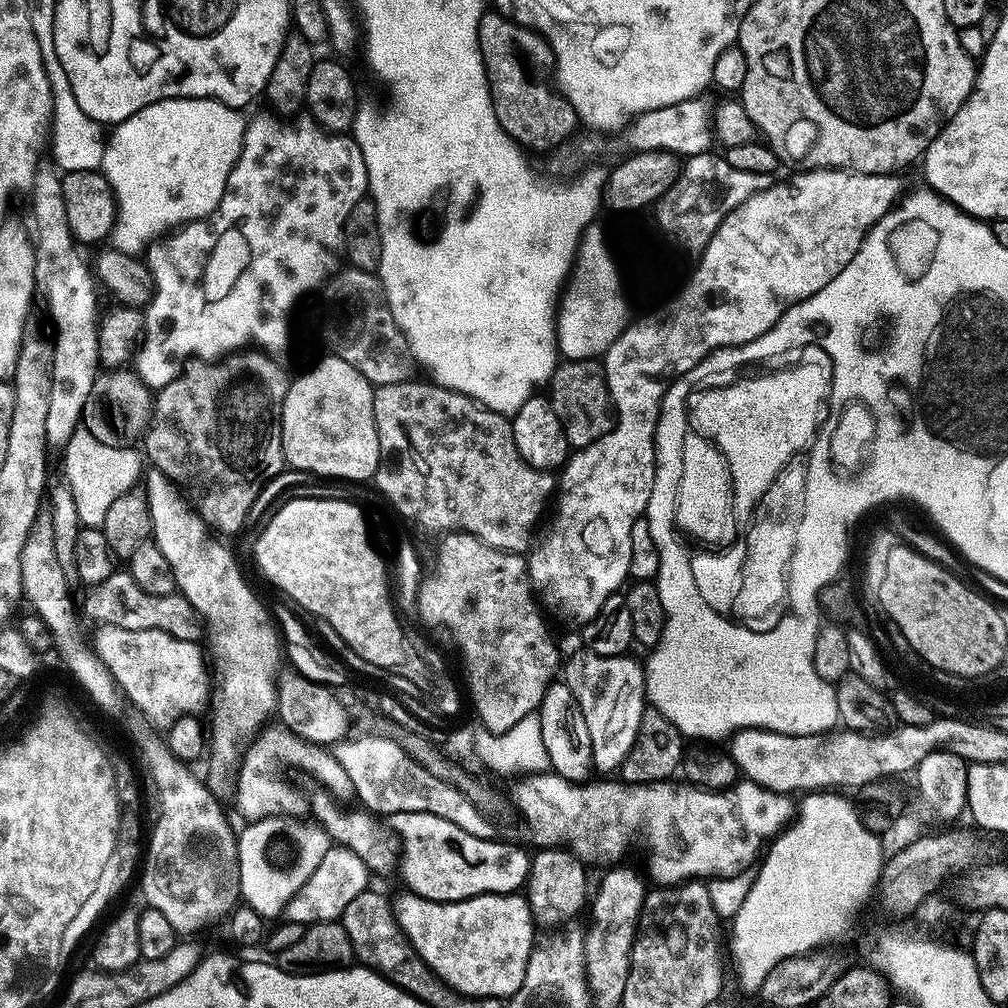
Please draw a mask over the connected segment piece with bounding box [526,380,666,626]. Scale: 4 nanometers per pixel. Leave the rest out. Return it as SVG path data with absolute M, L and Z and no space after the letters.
M644 380L640 388L624 388L620 393L617 391L614 408L618 415L612 429L598 438L598 442L573 451L563 465L558 476L558 495L554 500L556 517L552 520L552 529L541 538L540 545L538 540L526 560L528 579L538 593L539 603L549 613L557 612L564 620L573 616L580 626L589 624L598 610L602 610L606 598L625 587L630 570L630 530L634 522L644 515L656 477L658 457L654 434L665 387L665 381Z

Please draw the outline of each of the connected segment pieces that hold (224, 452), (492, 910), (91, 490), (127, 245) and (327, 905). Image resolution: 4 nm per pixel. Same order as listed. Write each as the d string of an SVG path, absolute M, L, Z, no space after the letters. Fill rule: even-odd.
M242 350L223 362L193 358L184 365L180 375L154 396L151 427L142 437L143 455L155 471L186 490L187 499L200 519L217 533L236 532L250 520L260 487L286 468L280 419L290 376L284 373L282 365L272 360L275 359L271 355L256 350Z
M400 890L396 897L391 897L390 903L396 925L404 931L404 937L412 943L412 949L422 958L422 962L426 962L428 969L454 991L464 996L511 998L522 986L522 978L526 978L526 966L534 947L532 911L523 895L491 892L469 900L442 902Z
M85 427L76 428L70 442L62 450L62 456L64 456L62 466L66 484L74 491L77 516L83 527L103 529L106 512L113 505L114 500L139 483L137 480L144 462L141 453L134 451L136 450L102 444ZM80 476L85 477L80 478Z
M181 98L179 100L159 100L142 110L135 112L130 118L126 118L122 123L115 125L111 129L104 145L104 163L102 171L104 177L110 182L112 193L116 195L116 221L112 225L110 233L110 244L120 251L120 254L140 254L145 251L153 242L167 237L173 230L181 226L192 223L193 220L203 220L220 204L222 194L226 190L226 182L230 178L230 170L240 157L240 148L244 145L244 125L246 116L241 109L231 108L217 100L205 100L203 98Z
M339 846L329 847L326 858L318 862L314 874L306 878L300 890L284 907L282 916L287 923L310 925L327 920L341 919L346 906L367 889L370 873L362 860L348 848Z

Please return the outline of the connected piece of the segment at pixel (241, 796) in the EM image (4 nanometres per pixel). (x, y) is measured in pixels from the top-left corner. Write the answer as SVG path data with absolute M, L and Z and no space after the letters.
M275 726L276 728L259 729L258 735L251 741L252 745L243 749L242 755L238 761L238 771L236 776L236 808L245 817L245 821L261 820L267 816L289 816L291 818L299 817L300 807L305 807L306 798L284 777L284 771L287 768L301 768L304 772L309 772L324 789L327 790L333 797L341 798L340 796L353 795L352 783L346 774L343 766L336 761L335 755L327 747L319 744L311 744L309 740L303 740L301 736L295 736L293 732L283 726Z

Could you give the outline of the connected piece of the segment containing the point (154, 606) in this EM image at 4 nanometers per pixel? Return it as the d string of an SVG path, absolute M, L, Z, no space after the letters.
M114 570L106 582L89 587L87 592L82 612L89 621L96 620L97 625L109 624L122 630L162 630L174 638L194 641L201 639L202 624L194 615L190 600L176 592L165 596L146 594L146 590L142 590L142 586L138 586L138 582L134 582L126 570Z

